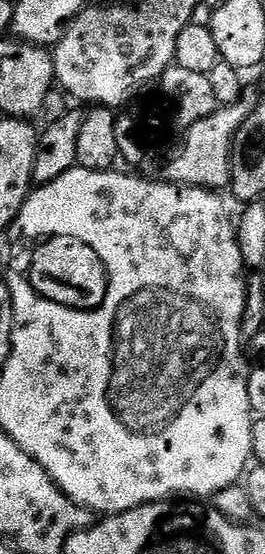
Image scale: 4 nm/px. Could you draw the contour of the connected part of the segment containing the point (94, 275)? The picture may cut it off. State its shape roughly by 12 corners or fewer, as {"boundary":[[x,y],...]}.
{"boundary":[[78,238],[41,241],[27,281],[51,306],[92,306],[104,270]]}

